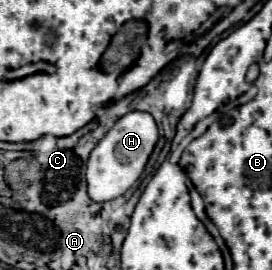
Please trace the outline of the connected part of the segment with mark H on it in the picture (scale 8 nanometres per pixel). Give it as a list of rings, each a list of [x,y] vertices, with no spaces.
[[[132,111],[120,117],[120,121],[116,121],[116,125],[106,133],[106,137],[90,153],[88,169],[86,169],[90,199],[96,203],[102,203],[102,201],[110,201],[124,195],[142,175],[144,165],[156,141],[158,141],[158,127],[150,113]]]

